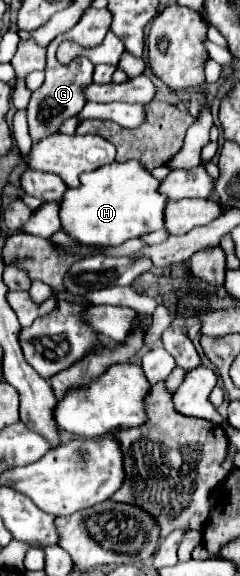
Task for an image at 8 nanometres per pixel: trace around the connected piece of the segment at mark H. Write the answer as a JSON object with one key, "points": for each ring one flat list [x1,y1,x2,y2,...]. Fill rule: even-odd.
{"points":[[136,160,112,162,80,176,78,188,68,188,60,202,62,230,70,238,88,246,120,246,130,238,164,228,166,196,158,194,158,184]]}

